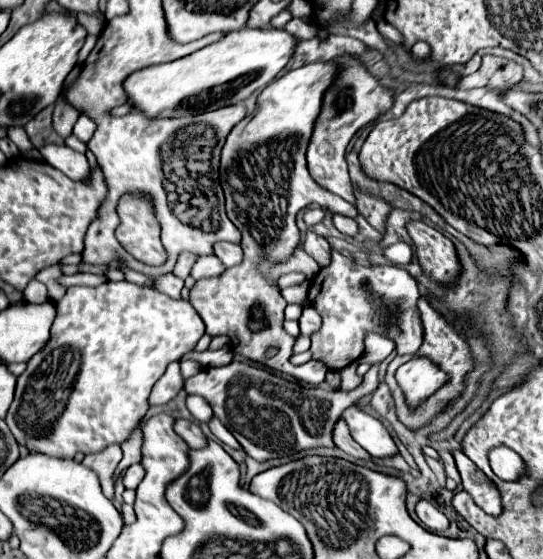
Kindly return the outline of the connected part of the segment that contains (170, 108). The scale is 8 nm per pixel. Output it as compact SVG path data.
M250 29L230 31L220 41L186 55L182 59L152 65L132 73L126 79L126 93L138 111L148 117L184 117L220 109L246 101L254 91L264 89L288 65L296 51L298 39L284 29Z

